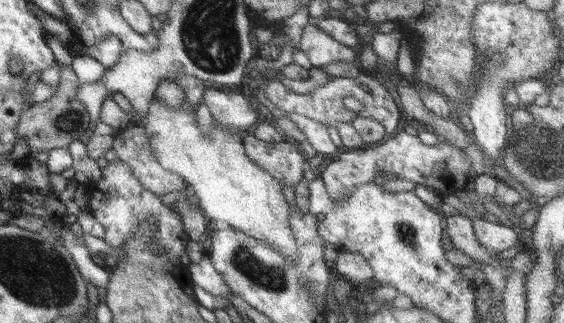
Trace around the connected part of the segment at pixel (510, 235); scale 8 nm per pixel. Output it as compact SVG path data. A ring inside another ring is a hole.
M474 218L473 230L486 249L504 251L518 243L518 229L504 226L498 220Z

